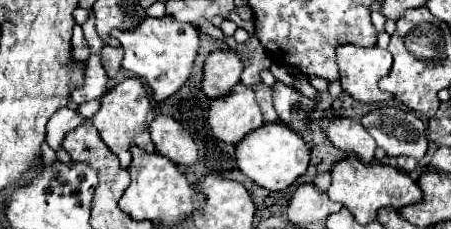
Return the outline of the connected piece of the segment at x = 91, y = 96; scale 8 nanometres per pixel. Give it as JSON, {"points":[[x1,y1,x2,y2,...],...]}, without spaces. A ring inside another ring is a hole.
{"points":[[95,46,91,48,91,56,87,60,87,72,85,72,85,84,83,88,73,90,73,102,83,104,89,100,97,100,107,92,107,74,101,66,101,58,99,58,99,50,95,50]]}

